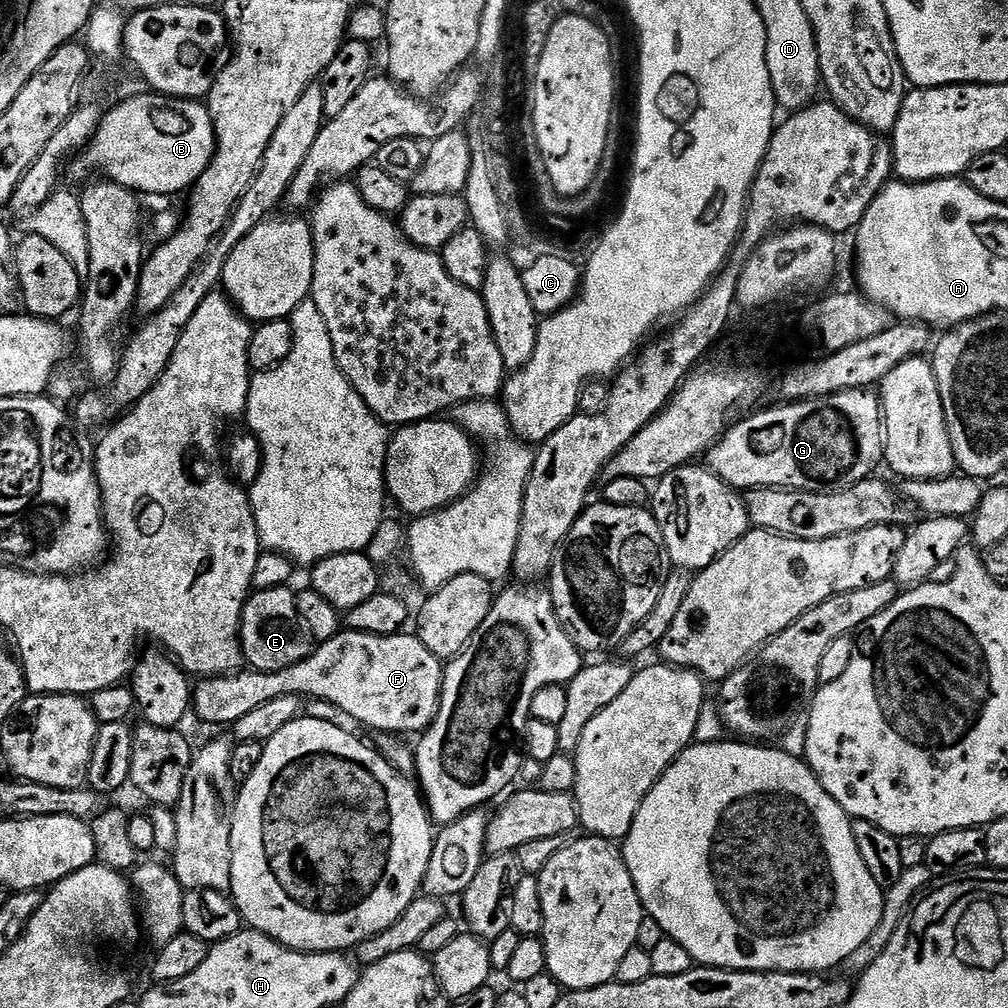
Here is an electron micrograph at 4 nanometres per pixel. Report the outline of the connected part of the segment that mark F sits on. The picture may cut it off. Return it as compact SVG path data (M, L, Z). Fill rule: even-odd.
M341 630L334 638L323 641L305 660L286 670L277 672L241 670L227 676L201 679L195 685L192 694L192 708L208 724L231 726L238 722L238 718L246 718L246 714L258 710L258 706L266 706L266 702L274 698L313 696L316 700L325 700L326 703L333 704L350 719L357 720L358 723L365 724L376 732L384 732L380 734L402 734L398 732L423 734L432 725L438 712L445 665L437 656L430 654L430 650L426 650L419 636L404 635L375 636L369 632Z

